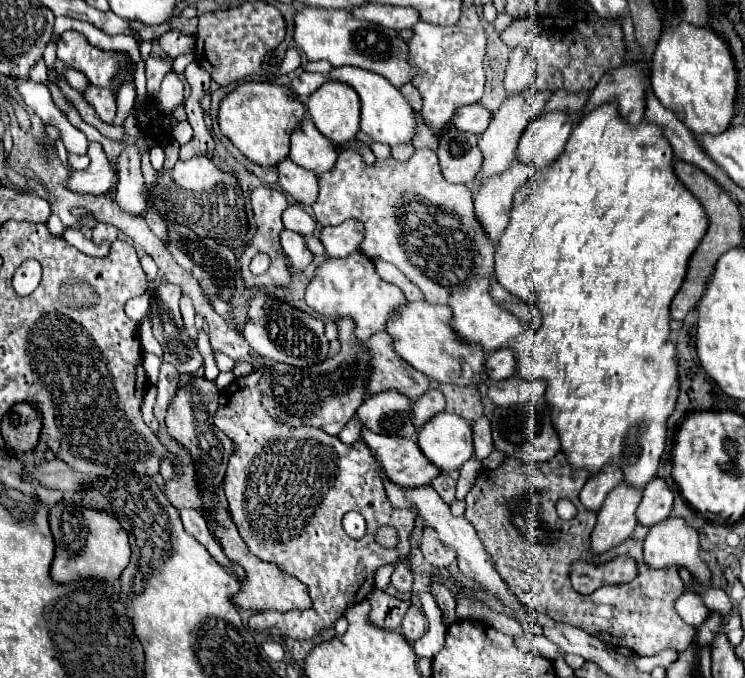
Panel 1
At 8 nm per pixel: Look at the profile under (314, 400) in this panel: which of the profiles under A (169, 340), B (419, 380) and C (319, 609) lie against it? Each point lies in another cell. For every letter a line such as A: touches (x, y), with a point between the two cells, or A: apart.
A: apart
B: touches (370, 364)
C: touches (280, 419)

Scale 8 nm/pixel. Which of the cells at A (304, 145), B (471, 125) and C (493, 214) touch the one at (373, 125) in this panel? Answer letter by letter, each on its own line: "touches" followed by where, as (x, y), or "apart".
A: apart
B: apart
C: apart

